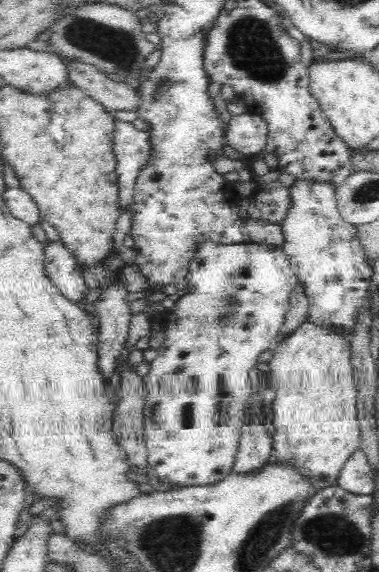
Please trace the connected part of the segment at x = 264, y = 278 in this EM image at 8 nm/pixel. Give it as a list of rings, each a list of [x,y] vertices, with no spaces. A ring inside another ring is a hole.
[[[206,240],[197,243],[197,249],[193,259],[191,259],[186,280],[188,281],[188,287],[185,294],[175,301],[174,307],[162,319],[167,339],[165,339],[163,347],[159,346],[159,349],[156,349],[157,359],[150,363],[149,372],[143,377],[146,390],[145,407],[143,407],[142,415],[144,440],[149,464],[155,470],[159,482],[175,484],[179,487],[209,486],[220,483],[232,473],[240,444],[240,431],[247,416],[246,405],[253,393],[247,382],[249,371],[255,368],[259,355],[263,351],[270,350],[274,342],[277,341],[277,333],[283,325],[285,314],[289,311],[289,299],[293,294],[293,290],[298,286],[298,281],[297,276],[291,270],[287,254],[281,248],[256,243],[223,245],[222,243]]]

